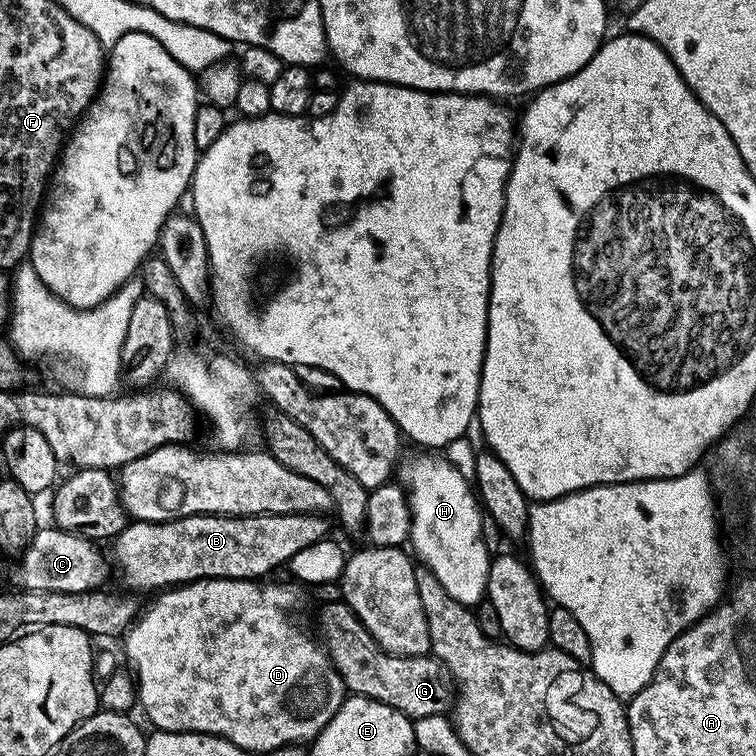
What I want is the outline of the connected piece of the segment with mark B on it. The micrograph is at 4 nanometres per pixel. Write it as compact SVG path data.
M278 514L277 516L183 516L180 520L164 520L155 524L149 520L129 522L111 541L111 559L120 571L125 589L156 588L167 590L173 586L191 584L193 580L255 580L264 578L267 572L287 565L298 550L314 546L314 542L329 535L328 524L323 515Z

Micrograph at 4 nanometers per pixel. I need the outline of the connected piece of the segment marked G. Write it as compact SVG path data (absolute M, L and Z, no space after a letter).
M343 602L324 604L316 616L316 628L320 631L319 643L328 654L329 660L342 678L345 689L353 696L365 696L371 700L382 702L394 710L398 710L409 720L415 722L427 716L445 715L453 707L458 691L446 665L437 656L425 654L423 656L396 656L387 652L377 640L372 637L370 630L362 626L358 614L350 610L350 606Z

